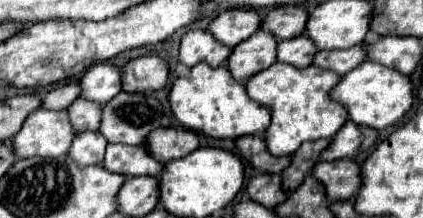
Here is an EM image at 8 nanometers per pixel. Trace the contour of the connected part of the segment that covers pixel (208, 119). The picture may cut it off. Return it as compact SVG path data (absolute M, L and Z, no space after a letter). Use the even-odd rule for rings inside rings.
M203 63L195 65L189 77L175 79L169 101L173 115L183 127L217 139L237 139L251 133L263 133L271 123L271 109L249 99L245 85L233 79L229 67L213 69Z

